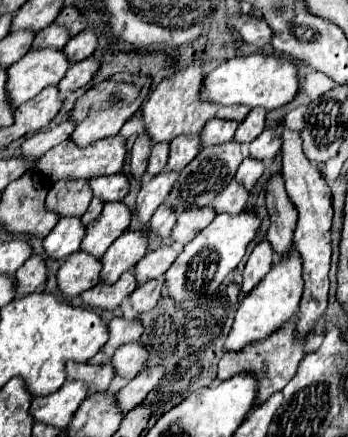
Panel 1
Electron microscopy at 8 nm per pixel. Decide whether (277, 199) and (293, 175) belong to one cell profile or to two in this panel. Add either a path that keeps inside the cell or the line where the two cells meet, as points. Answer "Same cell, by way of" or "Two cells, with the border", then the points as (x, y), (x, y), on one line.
Two cells, with the border (280, 173), (284, 178), (286, 193), (297, 211), (297, 227), (293, 238), (293, 250)

